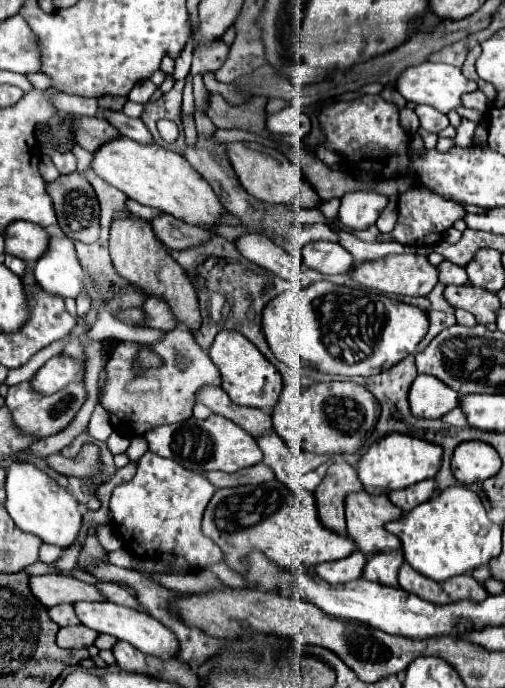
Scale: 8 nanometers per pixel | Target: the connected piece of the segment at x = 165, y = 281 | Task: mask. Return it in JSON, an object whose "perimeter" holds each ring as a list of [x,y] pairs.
{"perimeter":[[[127,209],[121,213],[115,213],[115,219],[111,223],[109,251],[111,251],[113,267],[119,275],[123,275],[127,281],[139,285],[141,289],[145,289],[149,295],[159,295],[165,301],[169,301],[179,323],[187,325],[189,329],[197,329],[201,325],[199,301],[197,301],[195,287],[191,285],[183,267],[179,267],[175,263],[175,259],[171,259],[169,249],[163,247],[163,243],[155,235],[149,221],[133,215]]]}

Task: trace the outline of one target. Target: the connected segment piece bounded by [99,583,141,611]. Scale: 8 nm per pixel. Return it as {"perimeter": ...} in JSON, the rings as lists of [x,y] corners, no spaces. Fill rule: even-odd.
{"perimeter":[[[99,583],[99,587],[101,587],[103,595],[107,595],[107,601],[115,601],[119,605],[127,605],[127,607],[133,607],[133,609],[141,611],[137,601],[129,595],[129,591],[125,587],[121,587],[117,583]]]}

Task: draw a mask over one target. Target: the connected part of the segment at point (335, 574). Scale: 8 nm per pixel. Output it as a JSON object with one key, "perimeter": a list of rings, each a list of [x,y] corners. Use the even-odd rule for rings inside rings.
{"perimeter":[[[353,551],[345,559],[337,559],[337,561],[329,561],[329,563],[317,565],[315,573],[321,579],[325,579],[327,583],[333,583],[333,585],[335,583],[347,583],[347,581],[361,579],[365,563],[367,563],[367,557],[361,551]]]}

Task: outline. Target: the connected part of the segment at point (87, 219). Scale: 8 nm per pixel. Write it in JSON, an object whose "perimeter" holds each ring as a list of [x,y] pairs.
{"perimeter":[[[73,171],[73,175],[59,175],[55,181],[47,183],[47,193],[53,199],[59,227],[69,239],[83,243],[95,243],[99,239],[99,201],[91,183],[81,173]]]}

